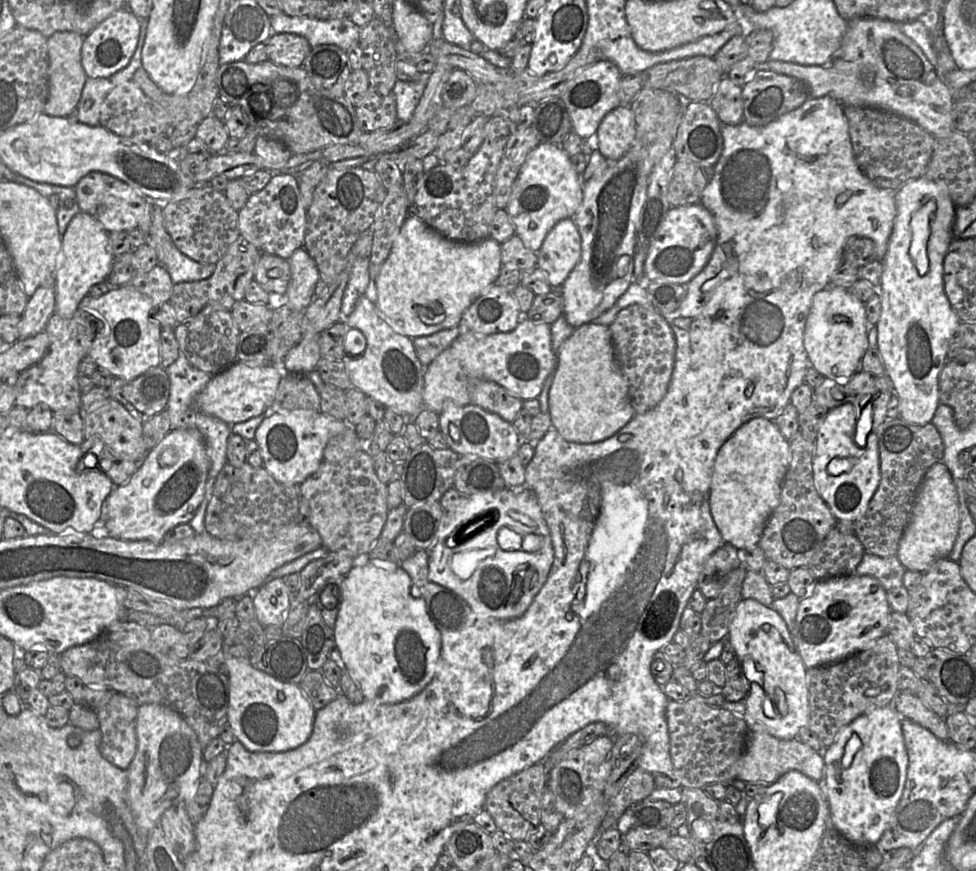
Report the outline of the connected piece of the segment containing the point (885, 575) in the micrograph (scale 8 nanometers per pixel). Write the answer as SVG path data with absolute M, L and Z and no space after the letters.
M865 553L856 568L857 575L867 575L876 578L882 587L889 591L903 586L903 576L906 569L896 556L879 557Z

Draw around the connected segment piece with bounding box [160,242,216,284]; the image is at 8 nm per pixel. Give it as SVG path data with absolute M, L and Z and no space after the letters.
M172 242L170 253L164 256L162 265L169 273L173 284L193 282L209 278L215 264L200 263L184 255Z

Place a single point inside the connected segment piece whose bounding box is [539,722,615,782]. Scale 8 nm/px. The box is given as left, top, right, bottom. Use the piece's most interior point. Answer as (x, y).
(587, 734)

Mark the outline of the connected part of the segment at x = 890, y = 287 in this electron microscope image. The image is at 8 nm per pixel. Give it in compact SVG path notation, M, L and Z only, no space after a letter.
M924 176L912 179L905 182L895 192L895 203L896 203L896 215L893 221L893 230L889 239L886 255L882 261L883 272L882 280L879 286L879 294L881 297L881 315L876 324L877 329L877 349L880 352L882 362L885 368L885 375L890 379L894 391L900 398L899 403L899 414L901 419L909 423L916 425L925 425L931 423L932 418L935 415L937 407L940 403L939 400L939 377L945 363L950 360L947 357L947 350L951 340L957 336L957 330L960 319L951 307L951 304L947 298L943 284L943 260L948 250L948 247L953 240L952 226L955 219L956 206L949 197L947 187L944 184L938 184L935 181L929 180Z

